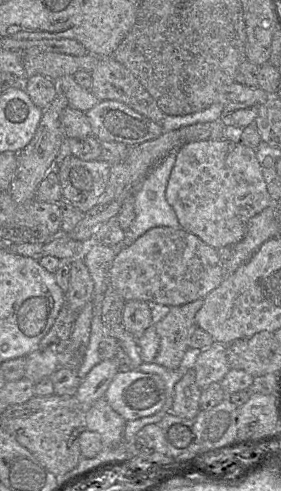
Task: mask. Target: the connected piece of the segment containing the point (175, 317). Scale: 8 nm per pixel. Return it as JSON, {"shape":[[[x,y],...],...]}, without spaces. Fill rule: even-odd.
{"shape":[[[204,299],[170,307],[168,314],[155,324],[160,345],[154,363],[170,370],[188,364],[192,356],[190,337],[196,326],[195,315]]]}

